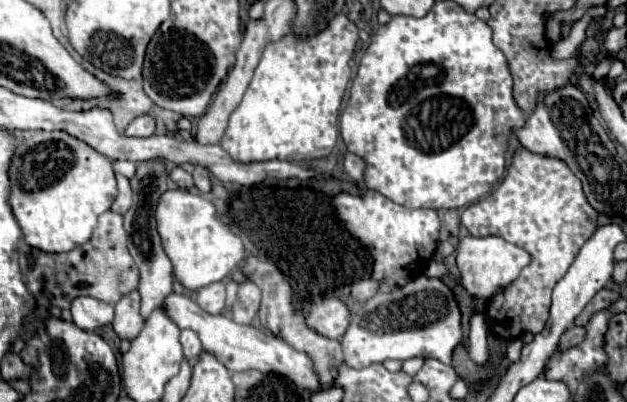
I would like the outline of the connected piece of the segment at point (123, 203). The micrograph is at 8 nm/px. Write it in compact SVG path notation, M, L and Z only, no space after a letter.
M116 174L116 180L118 180L118 196L112 202L112 210L116 210L118 214L124 214L128 210L128 206L132 204L132 190L130 190L126 176Z

